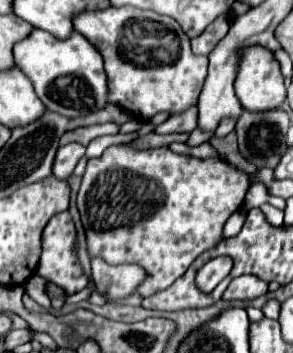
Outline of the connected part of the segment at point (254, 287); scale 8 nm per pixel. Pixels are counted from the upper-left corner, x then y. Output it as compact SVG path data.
M241 275L241 277L237 277L237 279L227 287L227 291L223 293L223 299L225 299L225 301L235 301L235 299L239 299L239 301L253 301L253 299L265 295L267 289L269 289L267 283L261 281L259 277Z

